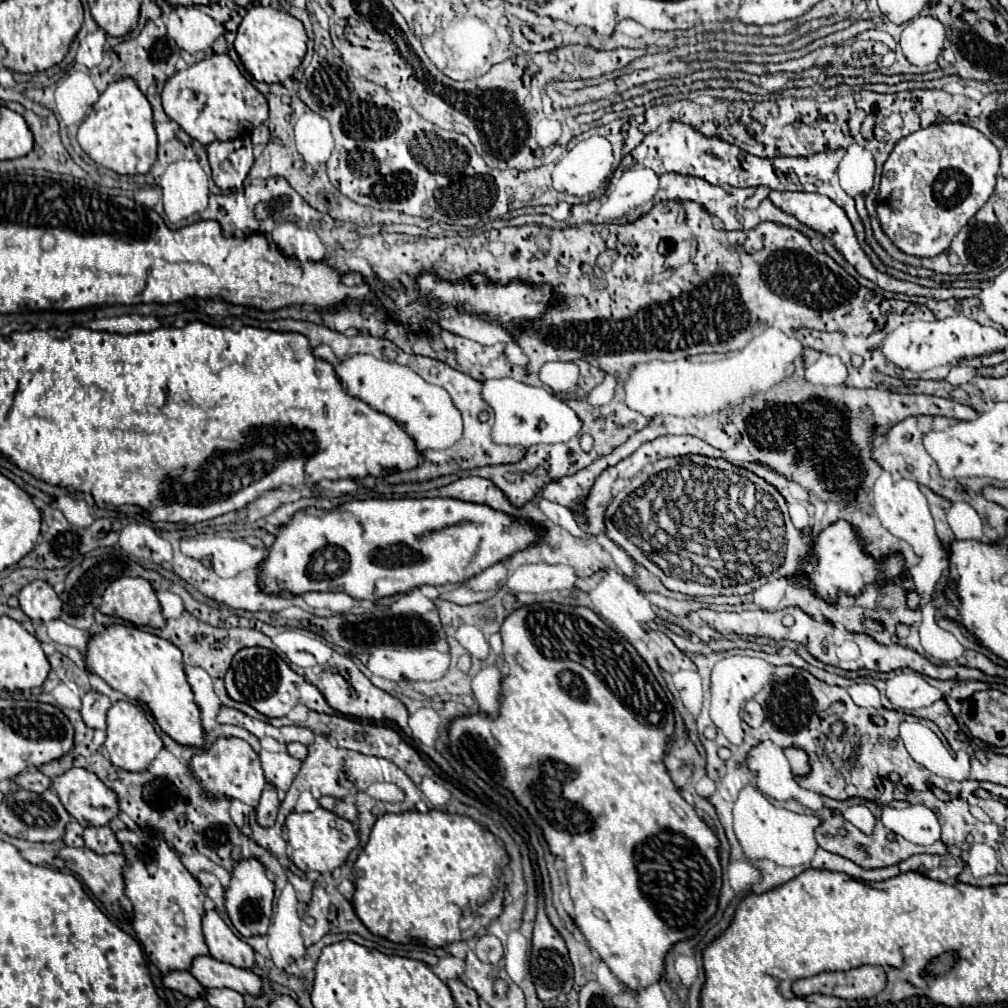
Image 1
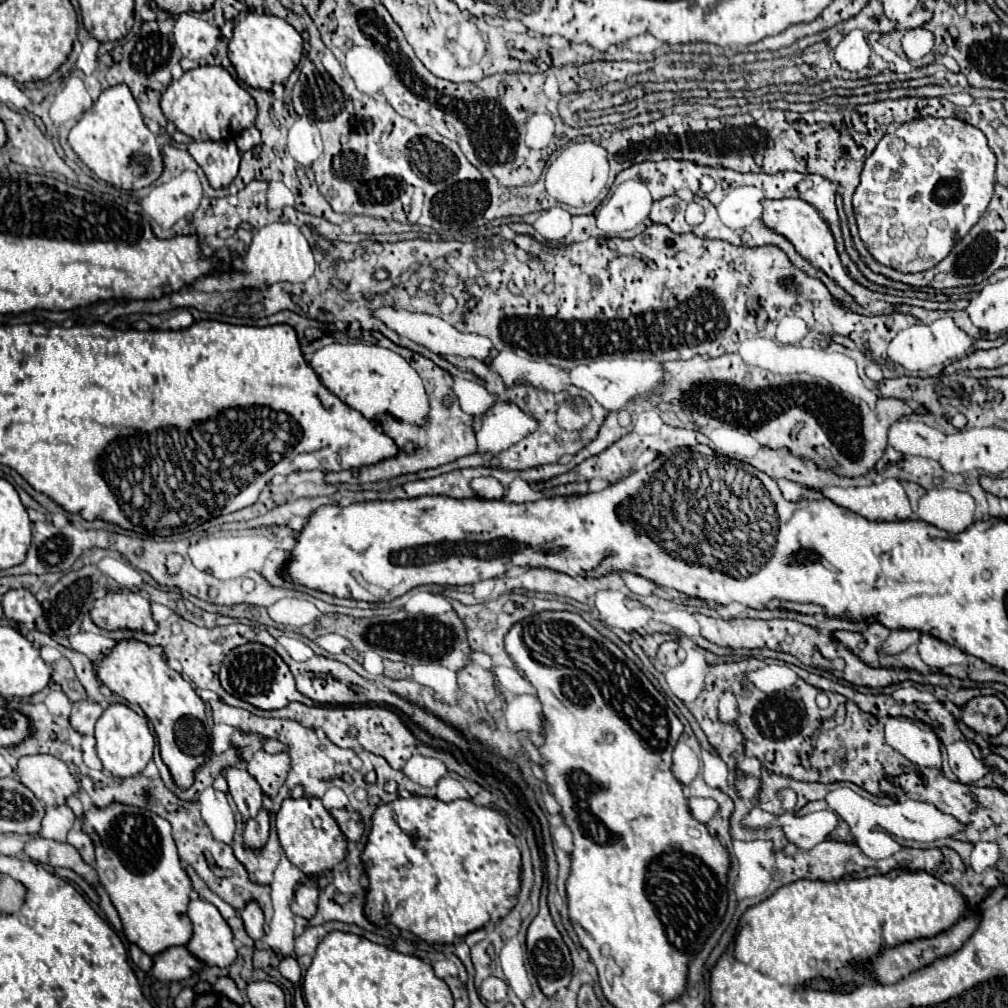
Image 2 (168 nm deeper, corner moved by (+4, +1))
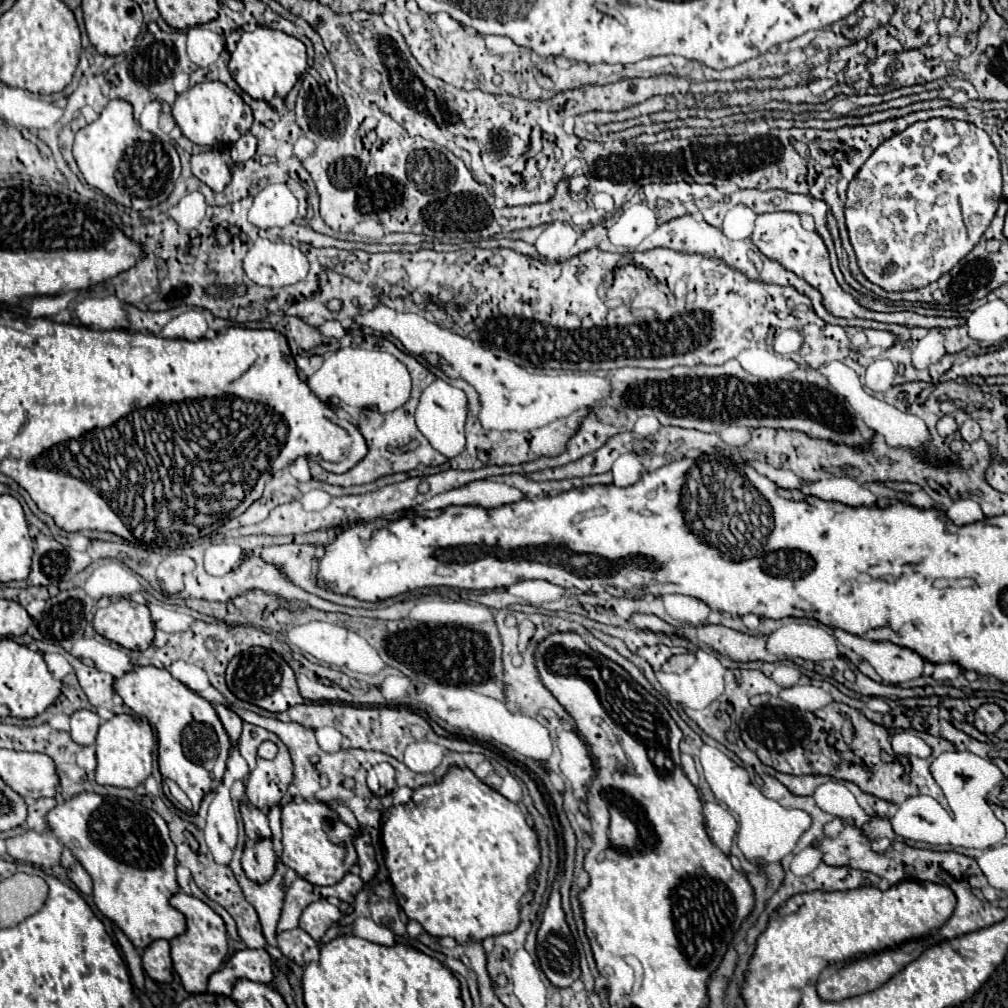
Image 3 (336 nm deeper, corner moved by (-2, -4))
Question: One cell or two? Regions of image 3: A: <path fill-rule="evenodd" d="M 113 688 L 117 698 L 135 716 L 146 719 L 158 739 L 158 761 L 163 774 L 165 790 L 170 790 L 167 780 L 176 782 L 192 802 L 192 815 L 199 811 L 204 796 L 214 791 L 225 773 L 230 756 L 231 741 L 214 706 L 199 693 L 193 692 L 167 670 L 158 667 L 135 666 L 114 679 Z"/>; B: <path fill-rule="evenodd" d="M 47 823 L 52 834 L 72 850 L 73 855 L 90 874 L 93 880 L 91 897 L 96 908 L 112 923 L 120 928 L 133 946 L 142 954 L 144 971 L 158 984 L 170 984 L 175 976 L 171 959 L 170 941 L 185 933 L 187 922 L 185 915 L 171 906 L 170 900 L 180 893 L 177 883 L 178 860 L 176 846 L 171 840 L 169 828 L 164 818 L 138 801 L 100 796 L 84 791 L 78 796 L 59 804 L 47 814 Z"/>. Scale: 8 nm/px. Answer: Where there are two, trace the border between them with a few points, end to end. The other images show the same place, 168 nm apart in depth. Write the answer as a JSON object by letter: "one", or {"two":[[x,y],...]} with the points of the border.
{"A":"one","B":{"two":[[169,941],[157,939],[141,953]]}}

